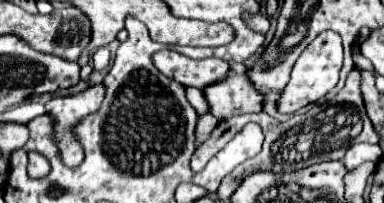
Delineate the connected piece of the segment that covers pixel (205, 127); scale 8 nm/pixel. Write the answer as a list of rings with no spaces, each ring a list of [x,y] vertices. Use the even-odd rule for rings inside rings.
[[[201,115],[197,119],[197,129],[195,129],[195,147],[199,147],[201,143],[205,143],[205,139],[211,135],[211,131],[215,129],[219,121],[213,117],[213,115]]]

